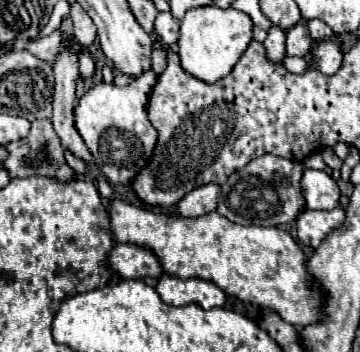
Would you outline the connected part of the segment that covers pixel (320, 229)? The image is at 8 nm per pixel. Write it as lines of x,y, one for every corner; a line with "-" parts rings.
342,206
334,210
302,210
296,220
298,240
308,248
318,248
320,242
336,228
344,224

